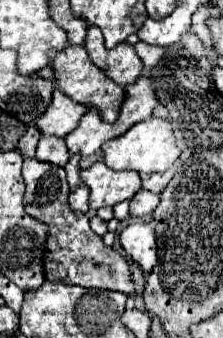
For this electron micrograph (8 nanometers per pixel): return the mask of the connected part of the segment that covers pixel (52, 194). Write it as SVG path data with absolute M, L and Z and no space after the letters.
M24 159L22 177L26 183L24 207L30 217L44 223L48 227L48 237L44 243L44 279L46 281L62 281L70 285L80 285L86 289L110 289L122 291L128 297L134 295L134 283L130 281L130 271L126 259L116 253L112 247L102 243L88 223L84 213L70 211L66 203L68 183L66 171L62 167L50 167L46 163L38 163L36 159Z

